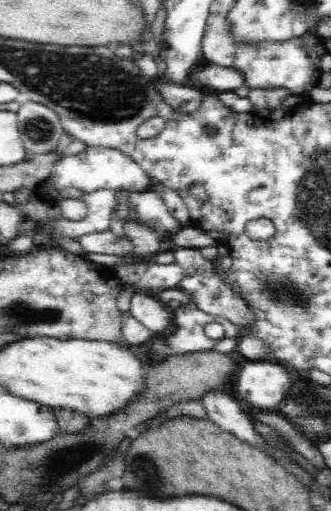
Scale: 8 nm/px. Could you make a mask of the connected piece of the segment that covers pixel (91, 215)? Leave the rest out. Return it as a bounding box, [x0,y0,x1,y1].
[49,189,117,239]

